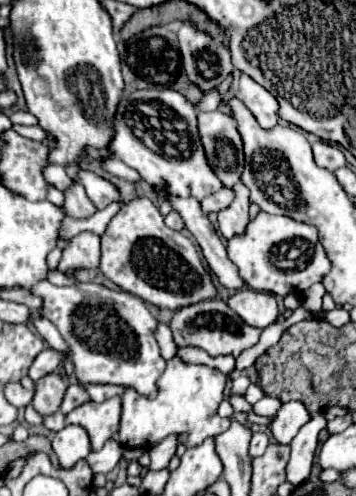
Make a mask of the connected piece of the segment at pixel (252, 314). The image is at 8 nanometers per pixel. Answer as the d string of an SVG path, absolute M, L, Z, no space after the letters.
M238 290L226 302L248 326L268 328L278 318L276 298L270 292L258 290Z

